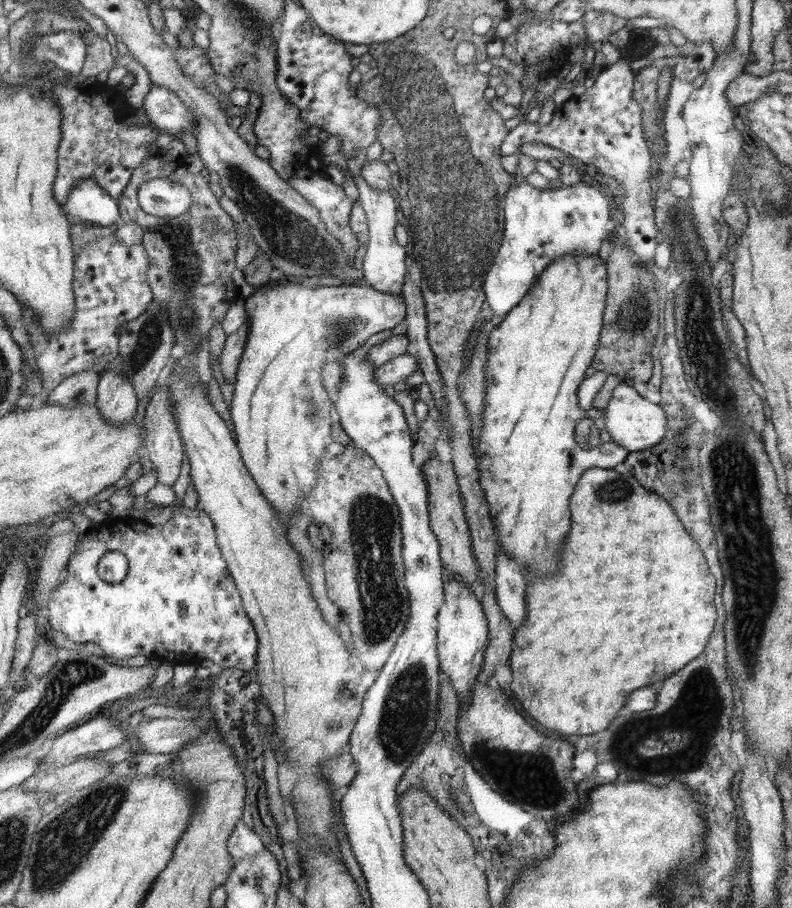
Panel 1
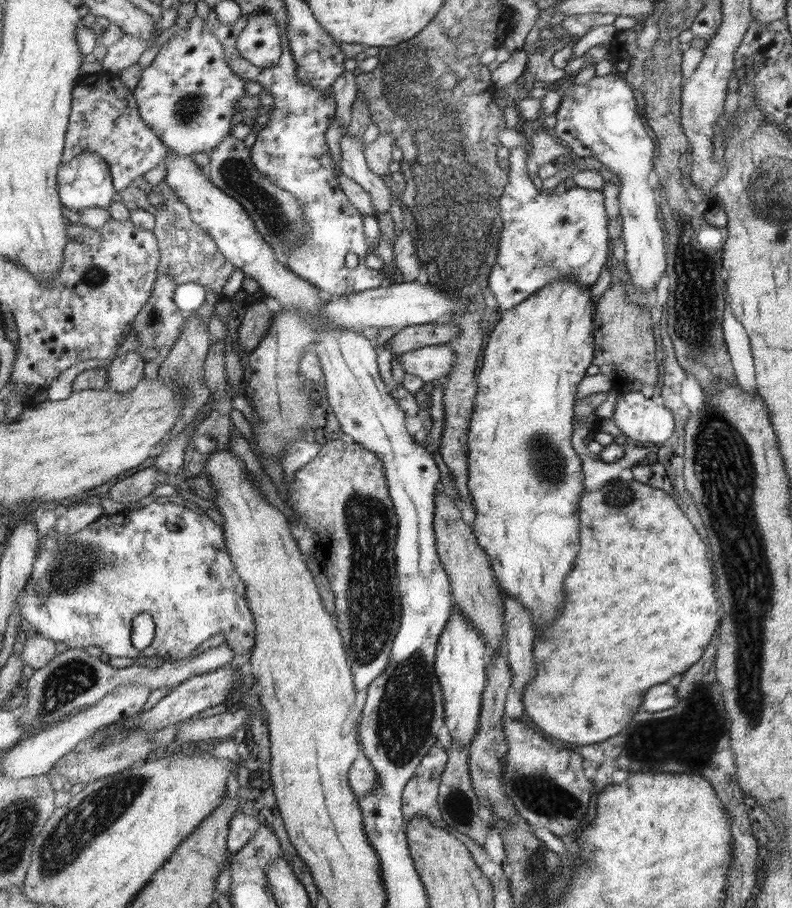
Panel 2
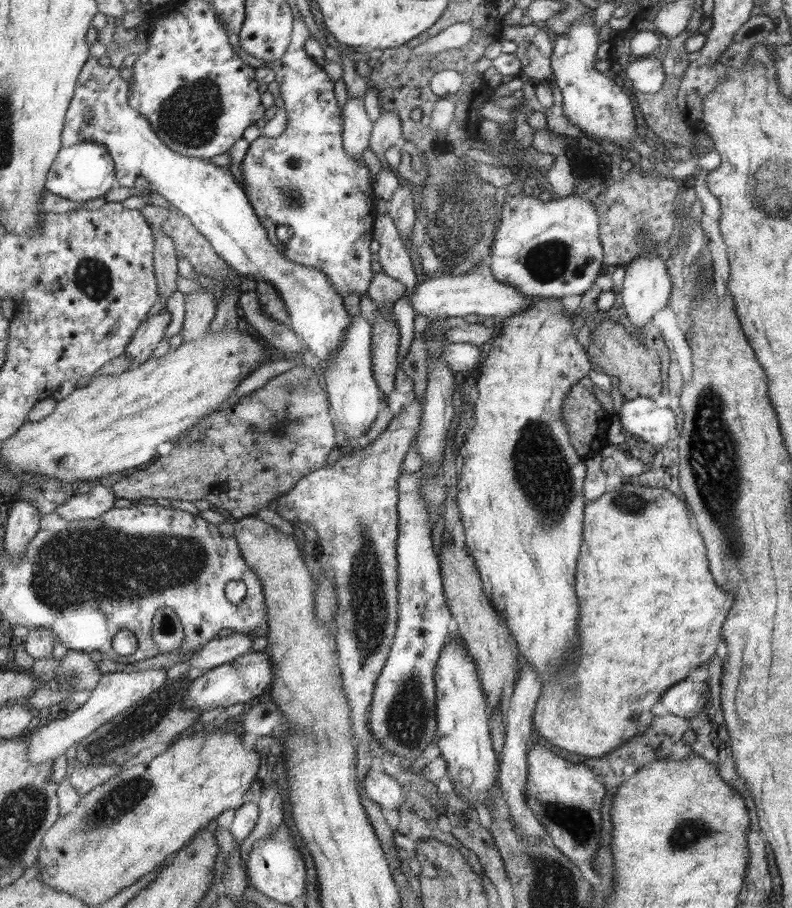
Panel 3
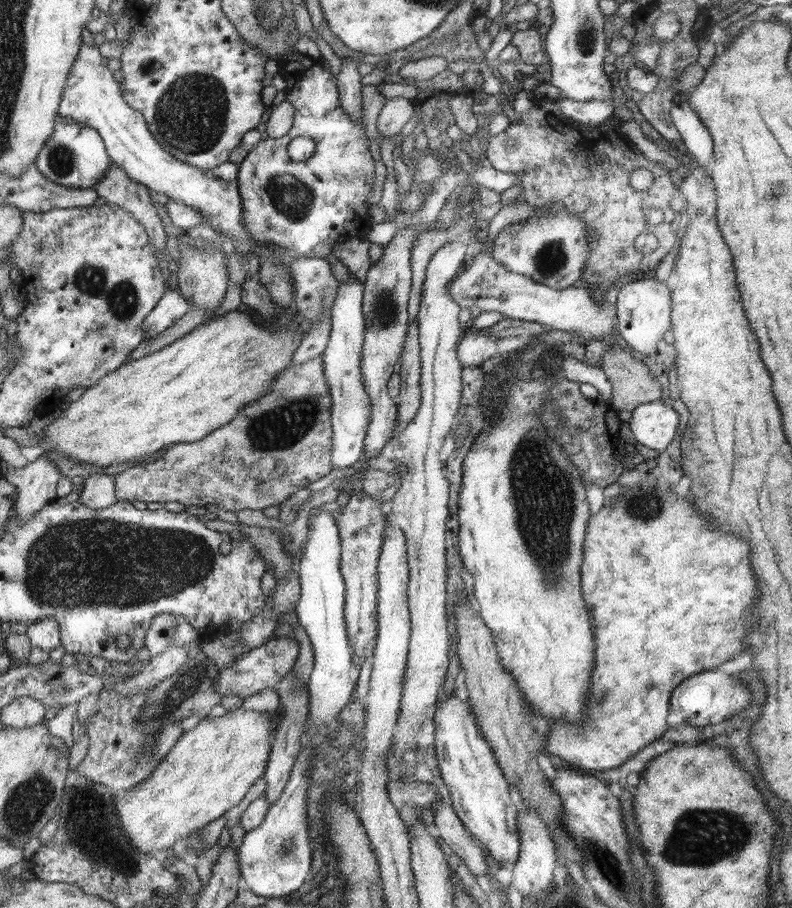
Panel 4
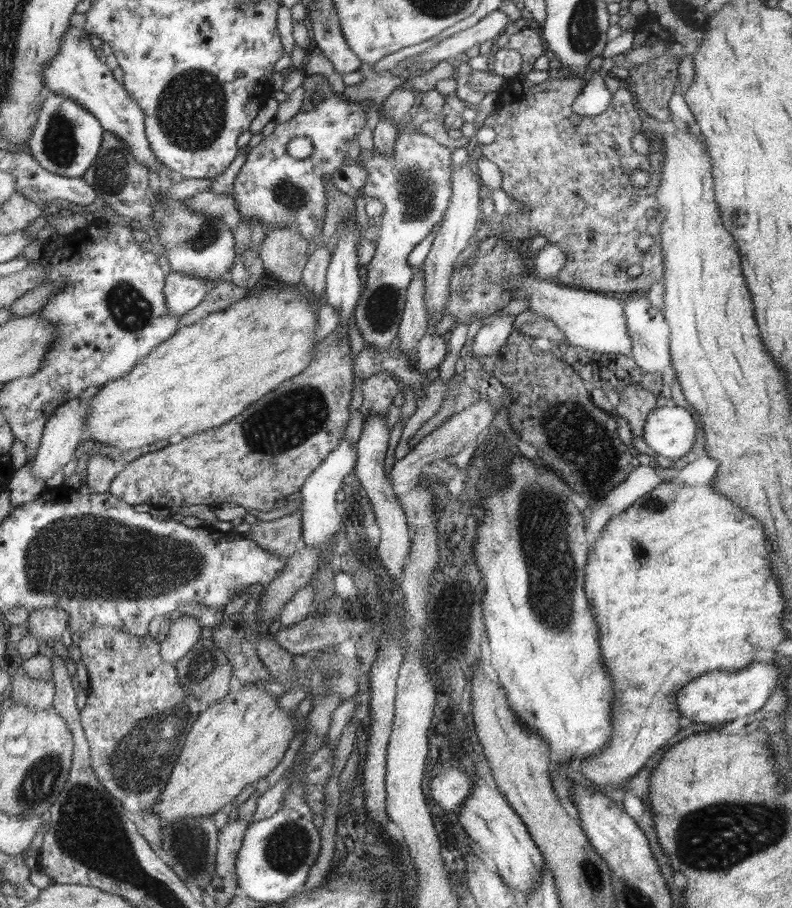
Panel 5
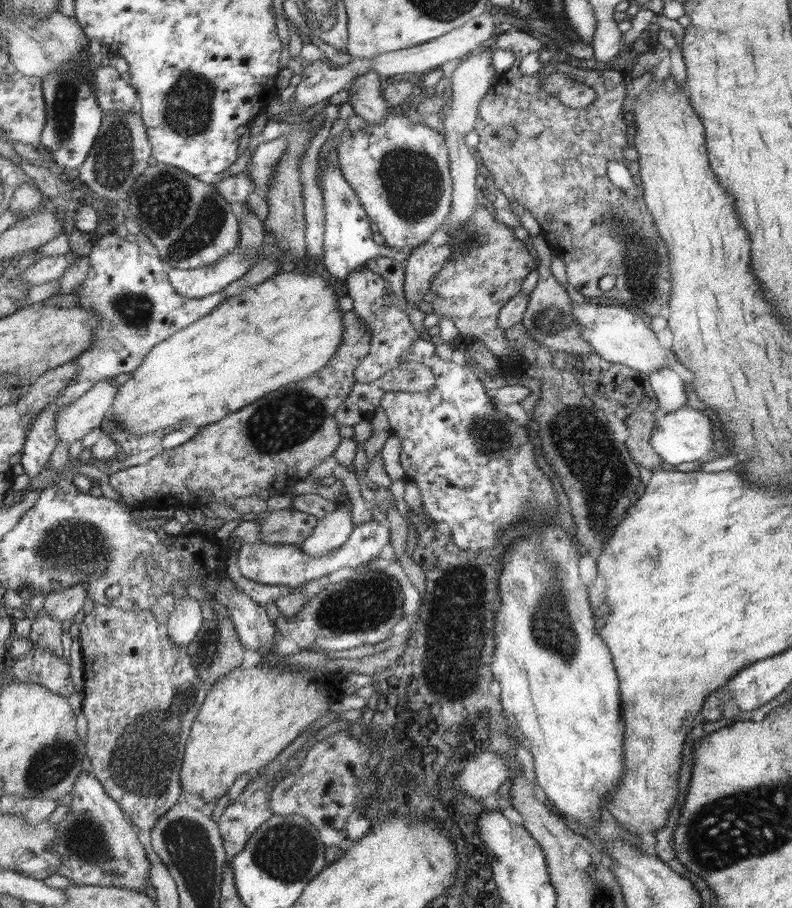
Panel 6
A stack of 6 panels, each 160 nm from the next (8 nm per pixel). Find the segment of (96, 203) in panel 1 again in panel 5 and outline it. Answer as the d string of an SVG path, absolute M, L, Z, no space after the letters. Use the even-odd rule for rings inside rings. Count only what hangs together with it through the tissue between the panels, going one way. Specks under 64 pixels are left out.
M51 92L39 110L39 120L33 128L28 147L30 155L48 172L64 178L82 179L99 156L103 135L100 121L91 112L75 100Z

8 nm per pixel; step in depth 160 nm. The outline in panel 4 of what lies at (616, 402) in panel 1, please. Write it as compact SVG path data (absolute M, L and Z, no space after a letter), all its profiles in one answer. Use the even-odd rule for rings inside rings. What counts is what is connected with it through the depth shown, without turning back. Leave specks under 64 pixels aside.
M660 400L652 404L640 404L629 419L637 442L658 452L664 452L675 439L679 422L678 411L668 408Z

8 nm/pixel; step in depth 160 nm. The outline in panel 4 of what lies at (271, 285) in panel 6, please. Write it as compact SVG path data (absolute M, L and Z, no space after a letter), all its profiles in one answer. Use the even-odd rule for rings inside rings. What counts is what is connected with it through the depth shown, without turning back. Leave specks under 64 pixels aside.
M235 310L224 313L218 319L214 319L206 325L196 327L191 333L185 334L182 338L176 339L172 344L143 356L138 360L133 360L130 363L124 363L122 367L114 372L109 372L103 376L98 383L94 384L92 388L84 389L81 397L71 403L67 403L66 407L58 412L58 416L46 426L44 436L40 446L46 452L49 449L57 450L62 456L70 456L76 462L83 462L84 464L96 464L96 466L110 466L112 464L120 464L127 460L146 460L148 456L154 454L156 451L170 445L178 443L189 443L203 440L210 432L222 428L223 424L229 423L237 412L244 408L248 403L259 399L264 393L267 393L271 382L280 374L286 367L290 366L291 358L294 350L300 344L303 336L299 332L294 332L294 326L286 328L286 330L278 330L278 332L268 332L268 328L258 326L248 314L242 314L242 311Z

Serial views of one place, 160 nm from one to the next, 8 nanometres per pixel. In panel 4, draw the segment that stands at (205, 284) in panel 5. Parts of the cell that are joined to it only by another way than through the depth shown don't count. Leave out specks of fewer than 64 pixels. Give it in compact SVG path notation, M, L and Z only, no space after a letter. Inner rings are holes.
M168 286L167 295L159 301L158 306L154 308L152 314L148 315L146 322L143 323L142 329L143 332L146 332L146 338L155 338L161 332L166 331L192 308L192 303L188 301L188 298Z

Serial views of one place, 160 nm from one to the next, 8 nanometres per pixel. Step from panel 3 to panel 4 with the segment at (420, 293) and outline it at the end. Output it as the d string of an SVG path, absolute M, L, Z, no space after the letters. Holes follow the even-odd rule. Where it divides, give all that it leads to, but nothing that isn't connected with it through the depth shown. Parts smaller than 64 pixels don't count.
M484 248L477 254L471 266L465 269L448 286L452 300L462 309L478 307L480 312L500 312L506 318L538 322L549 330L567 330L584 336L586 340L604 340L617 326L617 295L620 285L611 288L600 301L592 299L593 294L587 285L555 290L532 281L522 274L506 270L494 260L490 250Z

